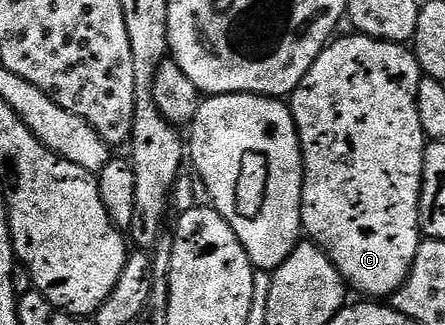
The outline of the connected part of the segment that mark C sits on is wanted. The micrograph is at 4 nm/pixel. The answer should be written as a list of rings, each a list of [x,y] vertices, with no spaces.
[[[362,34],[340,35],[332,39],[323,49],[321,55],[313,62],[313,66],[301,78],[295,91],[289,97],[291,117],[295,120],[295,129],[299,132],[299,145],[303,151],[303,205],[301,218],[303,232],[314,243],[318,244],[331,257],[335,268],[342,274],[344,281],[352,289],[364,292],[367,298],[390,297],[399,288],[411,272],[413,262],[417,258],[417,250],[421,243],[421,229],[419,226],[419,195],[423,189],[423,159],[428,146],[427,135],[421,126],[421,114],[417,110],[417,94],[421,73],[414,51],[410,47],[395,44],[392,40],[375,40],[371,36]]]

